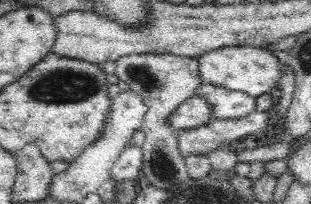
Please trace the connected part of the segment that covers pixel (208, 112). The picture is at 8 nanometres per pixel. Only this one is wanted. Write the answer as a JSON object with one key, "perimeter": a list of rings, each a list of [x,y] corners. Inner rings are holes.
{"perimeter":[[[195,95],[179,105],[169,115],[169,122],[176,130],[189,131],[189,129],[197,129],[197,127],[209,123],[209,119],[213,118],[213,108],[209,106],[209,102],[199,95]]]}

